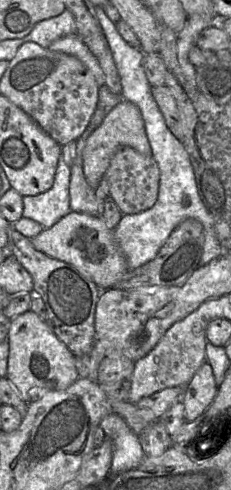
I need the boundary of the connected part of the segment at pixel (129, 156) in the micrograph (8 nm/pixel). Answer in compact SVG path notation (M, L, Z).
M122 147L112 157L105 178L109 183L111 195L123 215L149 210L157 202L160 168L152 156L145 156L131 147Z

